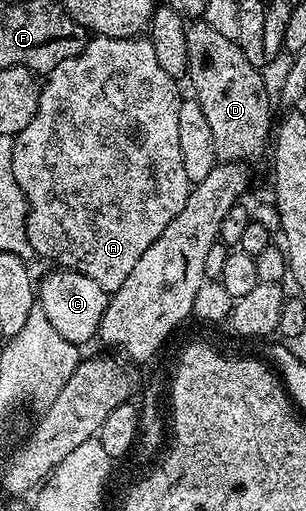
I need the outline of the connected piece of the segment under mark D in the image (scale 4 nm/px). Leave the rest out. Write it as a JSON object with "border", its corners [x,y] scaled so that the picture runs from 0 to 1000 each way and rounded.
{"border":[[[660,41],[611,47],[608,119],[614,121],[611,160],[627,160],[624,184],[660,205],[660,221],[686,243],[686,262],[699,266],[699,299],[722,319],[797,319],[810,311],[837,311],[866,301],[895,256],[889,233],[889,202],[882,182],[863,164],[853,133],[817,127],[775,78],[725,72],[686,49]]]}

